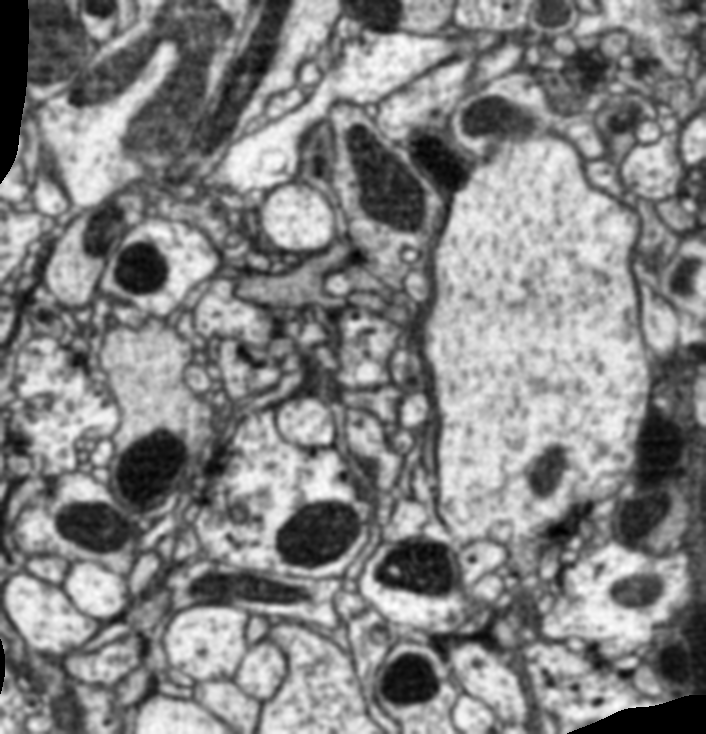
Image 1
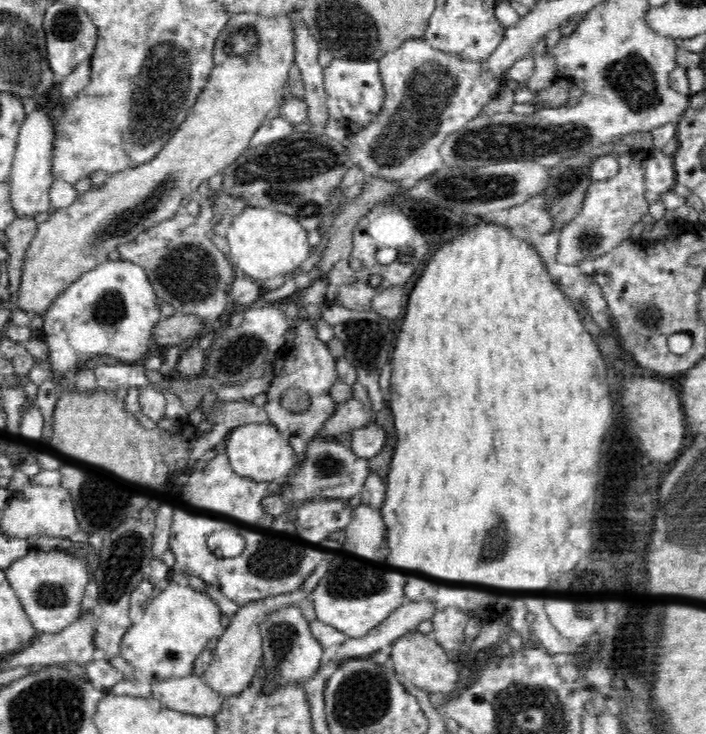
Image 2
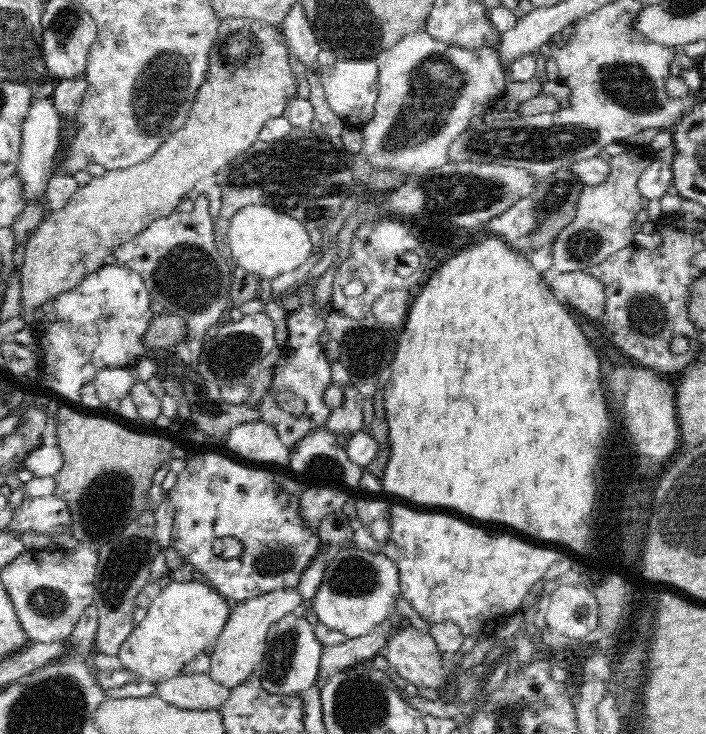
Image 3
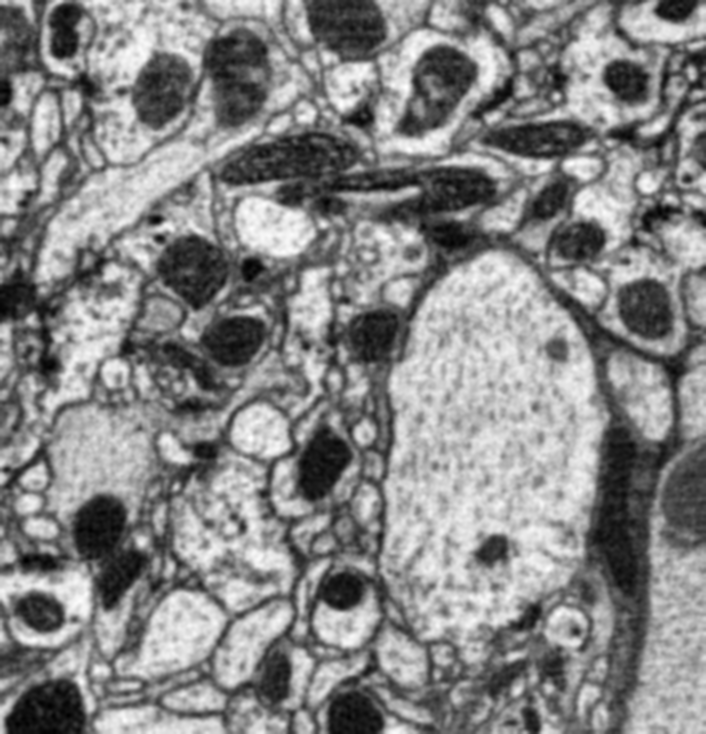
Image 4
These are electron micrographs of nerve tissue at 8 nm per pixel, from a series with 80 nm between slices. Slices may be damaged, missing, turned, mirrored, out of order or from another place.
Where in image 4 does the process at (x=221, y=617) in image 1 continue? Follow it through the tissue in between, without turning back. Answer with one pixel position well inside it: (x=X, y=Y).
(x=186, y=626)

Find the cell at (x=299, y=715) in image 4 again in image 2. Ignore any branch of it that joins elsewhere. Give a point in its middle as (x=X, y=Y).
(x=315, y=689)

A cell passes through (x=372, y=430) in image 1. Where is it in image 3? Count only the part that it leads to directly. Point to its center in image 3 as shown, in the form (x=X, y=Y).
(x=326, y=496)

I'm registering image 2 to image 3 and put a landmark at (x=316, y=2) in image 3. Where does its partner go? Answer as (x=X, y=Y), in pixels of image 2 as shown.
(x=316, y=4)

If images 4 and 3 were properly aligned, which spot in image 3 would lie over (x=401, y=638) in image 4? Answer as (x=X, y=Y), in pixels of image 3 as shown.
(x=405, y=626)

